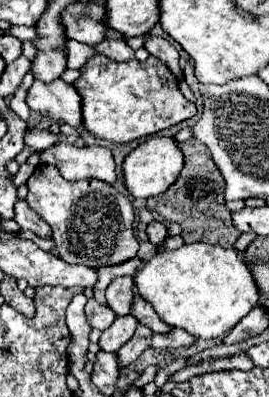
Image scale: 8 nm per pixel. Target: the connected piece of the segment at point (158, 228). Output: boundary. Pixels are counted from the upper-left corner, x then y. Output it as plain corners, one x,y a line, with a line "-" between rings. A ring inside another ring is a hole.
151,221
151,223
147,225
147,235
149,235
149,241
151,241
153,245
159,245
159,243
165,241
165,237
167,237
167,227
165,227
165,223
161,223
161,221

